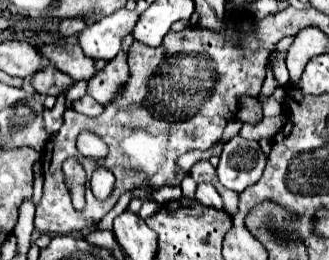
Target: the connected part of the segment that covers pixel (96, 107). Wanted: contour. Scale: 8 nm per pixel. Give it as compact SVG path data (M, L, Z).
M84 95L82 99L76 99L76 101L72 101L72 105L70 105L74 111L78 111L78 113L84 113L84 115L88 115L88 117L96 117L96 115L100 115L100 111L102 111L102 105L100 103L96 103L90 95Z

